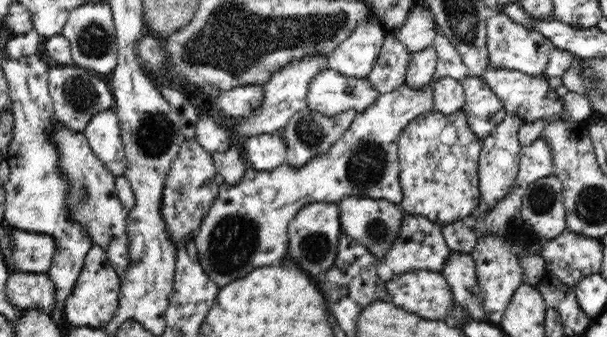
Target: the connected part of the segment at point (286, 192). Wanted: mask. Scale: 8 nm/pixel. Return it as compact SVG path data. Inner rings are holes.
M437 26L433 46L437 51L434 80L426 88L420 88L420 90L413 90L404 84L394 92L380 94L380 97L367 110L356 114L351 126L343 132L328 152L314 156L304 166L296 166L296 168L284 164L271 171L259 171L247 166L240 184L236 184L236 186L226 183L220 185L219 192L211 204L208 214L202 219L200 228L193 237L198 260L210 280L213 280L219 287L223 287L233 280L246 276L255 268L270 266L286 259L288 257L289 222L307 204L314 202L338 203L347 197L383 199L401 204L404 195L402 195L399 179L398 143L400 134L412 123L412 120L433 111L433 91L437 79L450 77L462 81L472 76L456 51L456 47L448 41Z

